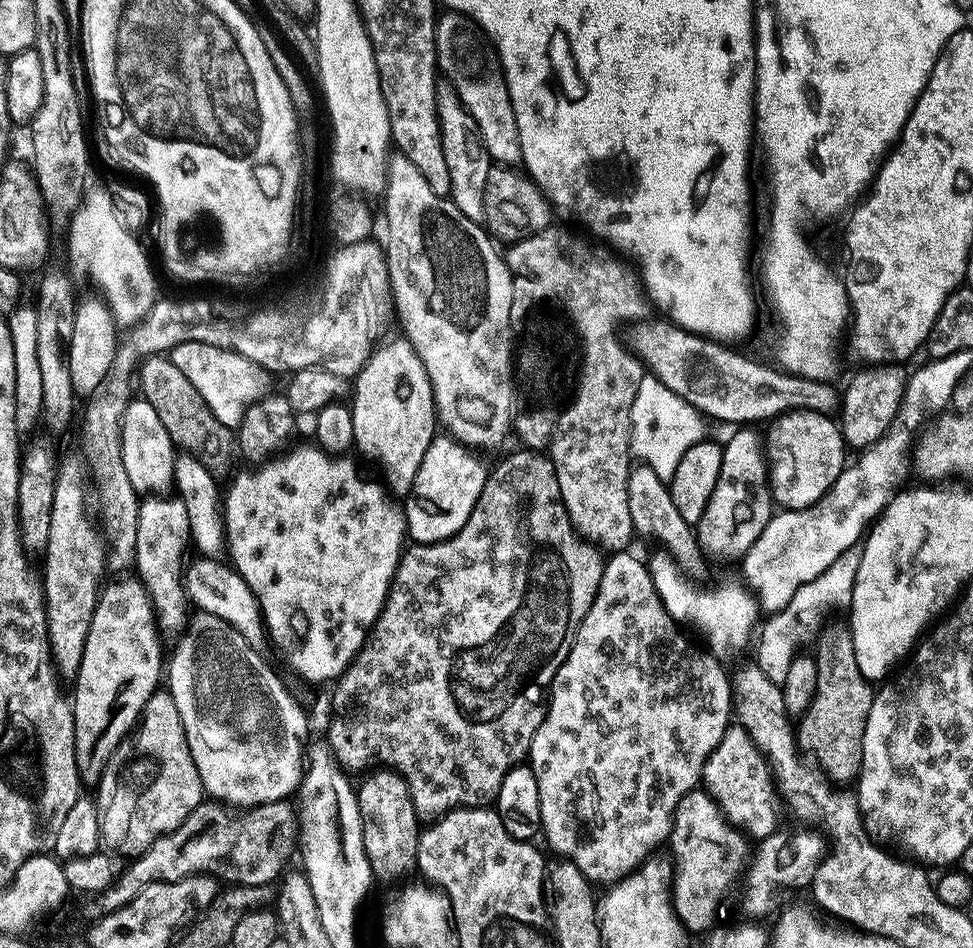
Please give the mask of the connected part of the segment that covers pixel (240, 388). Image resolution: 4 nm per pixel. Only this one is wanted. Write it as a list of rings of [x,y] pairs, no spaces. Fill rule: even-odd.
[[[182,342],[170,351],[175,366],[194,384],[198,393],[213,411],[214,418],[228,428],[239,429],[250,405],[265,395],[266,372],[242,354],[207,345],[205,342]]]

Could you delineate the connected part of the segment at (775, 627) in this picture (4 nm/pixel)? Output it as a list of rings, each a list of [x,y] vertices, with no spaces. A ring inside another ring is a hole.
[[[856,545],[834,560],[812,582],[800,586],[794,597],[781,611],[771,613],[765,624],[761,625],[756,643],[756,666],[772,684],[783,685],[786,680],[790,662],[798,654],[800,646],[813,643],[823,627],[828,612],[849,607],[853,598],[854,579],[857,578],[859,563],[862,560],[862,546]]]

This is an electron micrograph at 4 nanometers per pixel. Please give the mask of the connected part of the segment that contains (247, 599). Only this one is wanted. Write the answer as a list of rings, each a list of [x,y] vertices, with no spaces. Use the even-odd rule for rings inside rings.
[[[196,559],[198,560],[193,564],[191,561],[187,565],[182,577],[184,591],[189,601],[199,611],[214,614],[218,618],[222,618],[222,622],[234,626],[234,630],[238,630],[238,634],[242,634],[242,638],[246,638],[246,642],[250,642],[252,648],[263,649],[263,644],[266,644],[264,620],[260,615],[260,607],[244,579],[236,573],[231,563],[225,562],[223,559]]]

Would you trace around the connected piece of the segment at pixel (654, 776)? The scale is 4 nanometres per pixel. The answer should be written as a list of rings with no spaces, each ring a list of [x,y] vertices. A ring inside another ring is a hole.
[[[632,550],[611,553],[604,561],[598,594],[590,610],[586,610],[586,618],[582,618],[582,626],[578,626],[574,646],[566,662],[562,662],[552,683],[547,703],[548,712],[530,742],[526,760],[534,770],[534,778],[538,778],[538,799],[542,801],[540,826],[543,839],[548,839],[548,844],[556,851],[557,857],[574,862],[574,866],[578,866],[585,878],[596,886],[611,886],[624,876],[629,876],[650,854],[659,849],[656,847],[663,840],[665,843],[671,837],[676,809],[679,808],[682,798],[686,798],[686,794],[701,783],[704,764],[718,746],[718,742],[722,742],[722,734],[730,727],[734,716],[734,688],[730,683],[730,676],[724,673],[725,667],[711,651],[703,647],[695,648],[679,631],[683,632],[664,609],[664,604],[656,593],[647,563],[643,559],[639,560]]]

